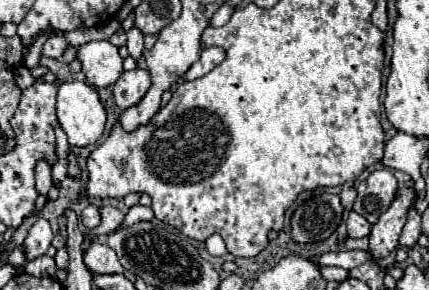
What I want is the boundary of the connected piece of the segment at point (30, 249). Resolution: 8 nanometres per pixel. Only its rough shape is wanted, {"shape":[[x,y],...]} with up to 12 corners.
{"shape":[[45,219],[23,241],[27,261],[45,255],[53,233]]}

